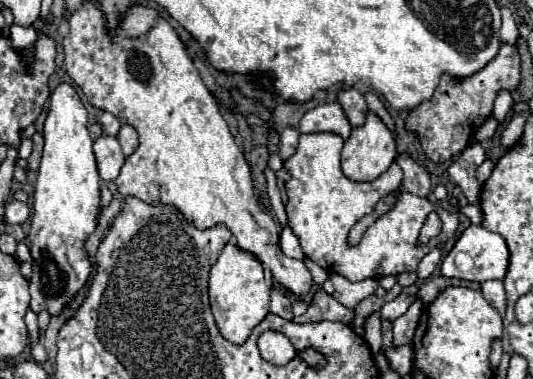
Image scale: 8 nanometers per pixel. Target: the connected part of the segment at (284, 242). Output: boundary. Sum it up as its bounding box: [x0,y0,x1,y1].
[279,224,307,260]

